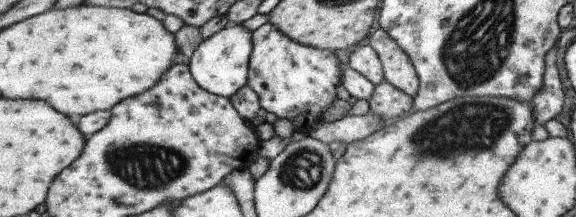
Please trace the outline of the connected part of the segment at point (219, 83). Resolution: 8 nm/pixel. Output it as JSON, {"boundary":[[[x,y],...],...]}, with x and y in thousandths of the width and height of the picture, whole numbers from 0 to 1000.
{"boundary":[[[398,106],[391,134],[378,143],[349,198],[330,267],[330,323],[339,373],[352,410],[359,410],[373,438],[401,452],[431,387],[434,263],[439,244],[441,147],[427,134],[418,106]]]}

